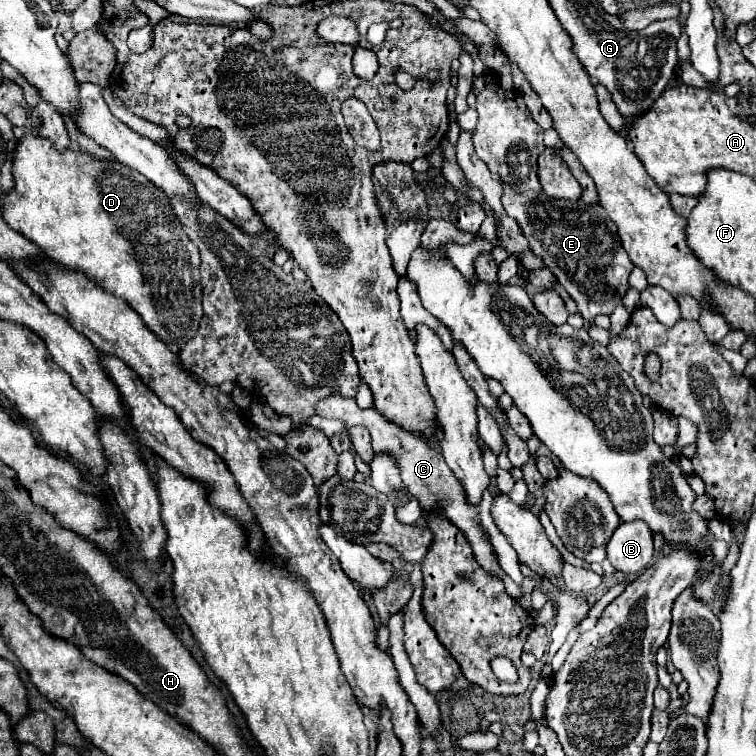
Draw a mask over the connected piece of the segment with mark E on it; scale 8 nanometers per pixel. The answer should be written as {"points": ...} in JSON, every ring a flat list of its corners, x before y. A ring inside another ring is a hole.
{"points":[[508,183,502,189,506,215,518,221,532,253,546,263,558,283,570,293,578,305,578,313,590,323,598,313,612,313,630,289,628,277,634,265,622,249,616,225,606,211,598,203,586,205,584,201,552,199,542,191,516,193]]}

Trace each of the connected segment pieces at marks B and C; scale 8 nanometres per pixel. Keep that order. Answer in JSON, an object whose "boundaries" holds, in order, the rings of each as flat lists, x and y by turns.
{"boundaries":[[[620,523,606,545,606,557,616,571,628,577,640,575,654,557,652,533,646,523]],[[338,393,322,399,318,405,316,405,316,413,320,417,326,417,326,419,344,419,348,423,348,427,354,427,354,425,364,425,370,435,372,435,372,447,376,453,394,453,396,461,398,461,398,469,400,469,400,475,402,475,402,481,404,485,408,487,408,491,420,501,422,509,426,513,442,513,452,525,458,527,458,531,468,539,472,551,474,551,474,559,478,561,478,565,482,569,486,569,490,575,498,577,502,583,504,583,504,591,512,597,512,599,520,599,522,597,522,589,520,585,516,585,498,565,498,555,496,555,496,549,490,541,490,535,488,531,482,527,480,523,480,515,478,515,478,505,470,505,468,499,466,499,466,493,464,493,464,487,462,483,454,477,454,473,450,471,450,467,444,463,444,457,440,453,440,449,436,445,430,445,426,443,420,435,416,433,410,433,402,427,398,427,396,423,392,423,390,419,386,421,386,417,370,407,370,409,360,409,356,405,356,399,354,397,342,397]]]}

